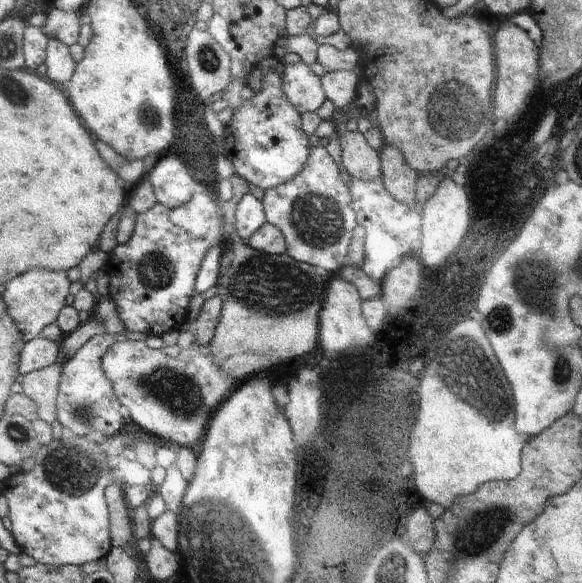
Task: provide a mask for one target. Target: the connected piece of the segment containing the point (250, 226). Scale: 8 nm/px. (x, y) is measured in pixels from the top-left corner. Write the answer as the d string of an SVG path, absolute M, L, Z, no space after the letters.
M246 194L236 206L233 218L233 227L236 233L247 241L260 231L268 222L263 201L259 201L255 195Z

